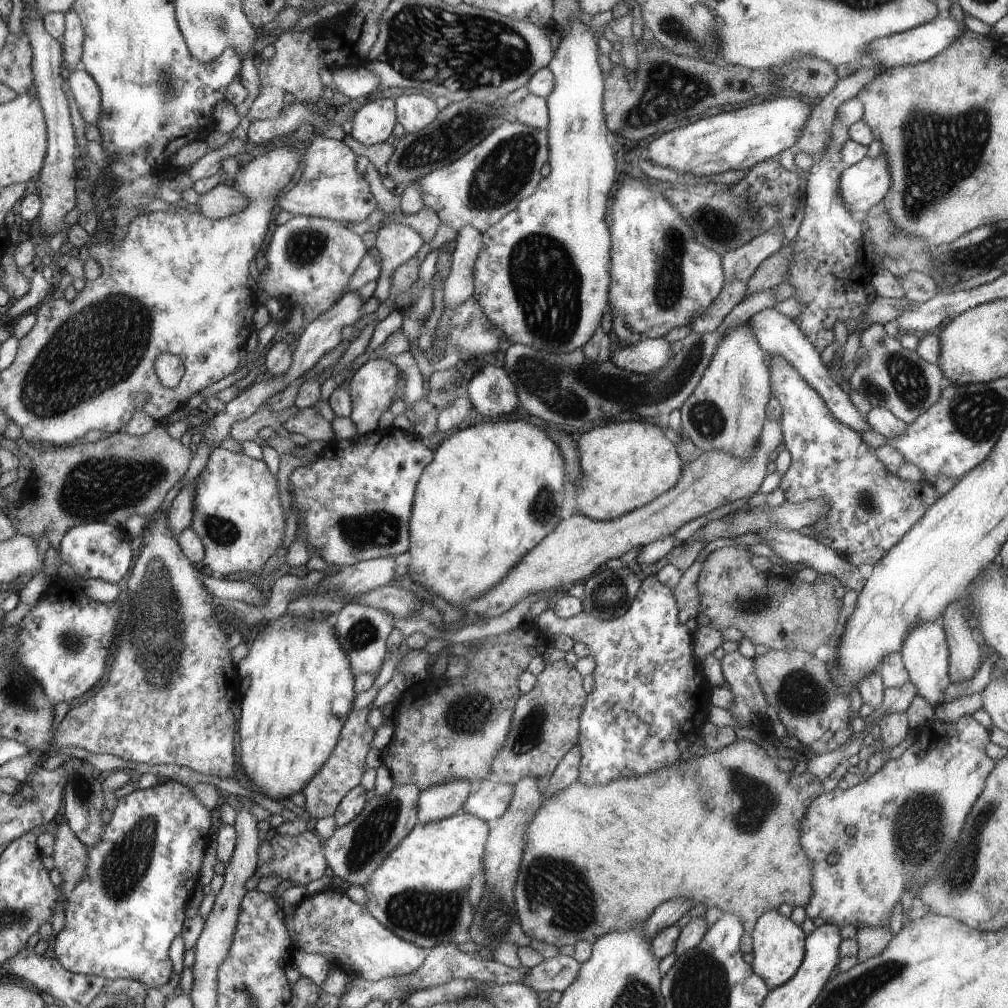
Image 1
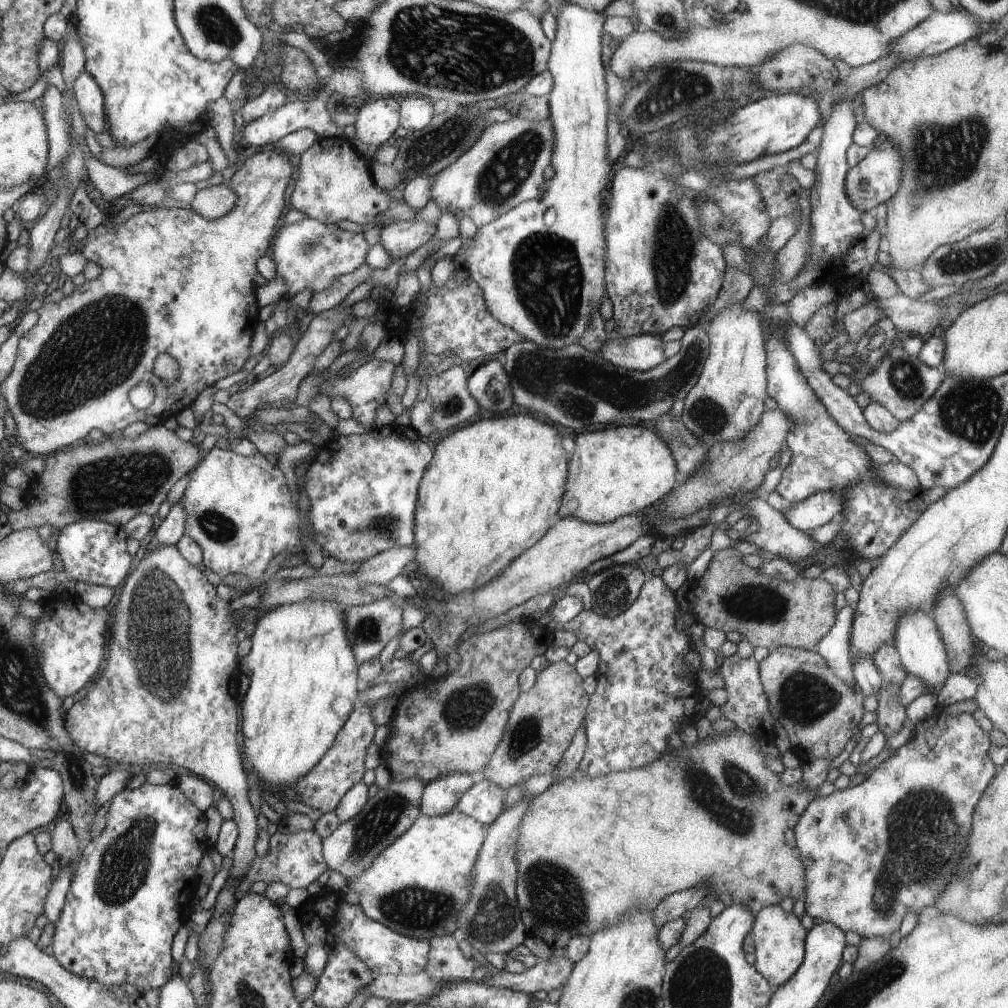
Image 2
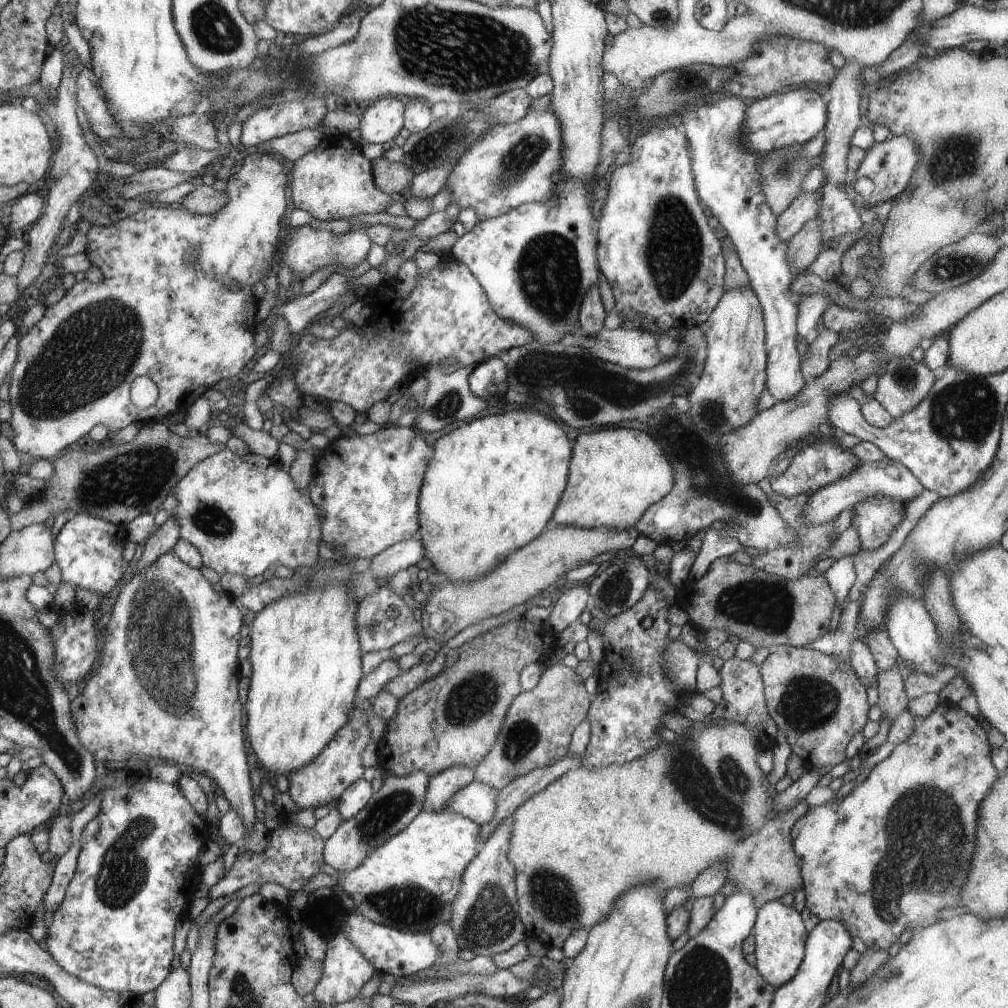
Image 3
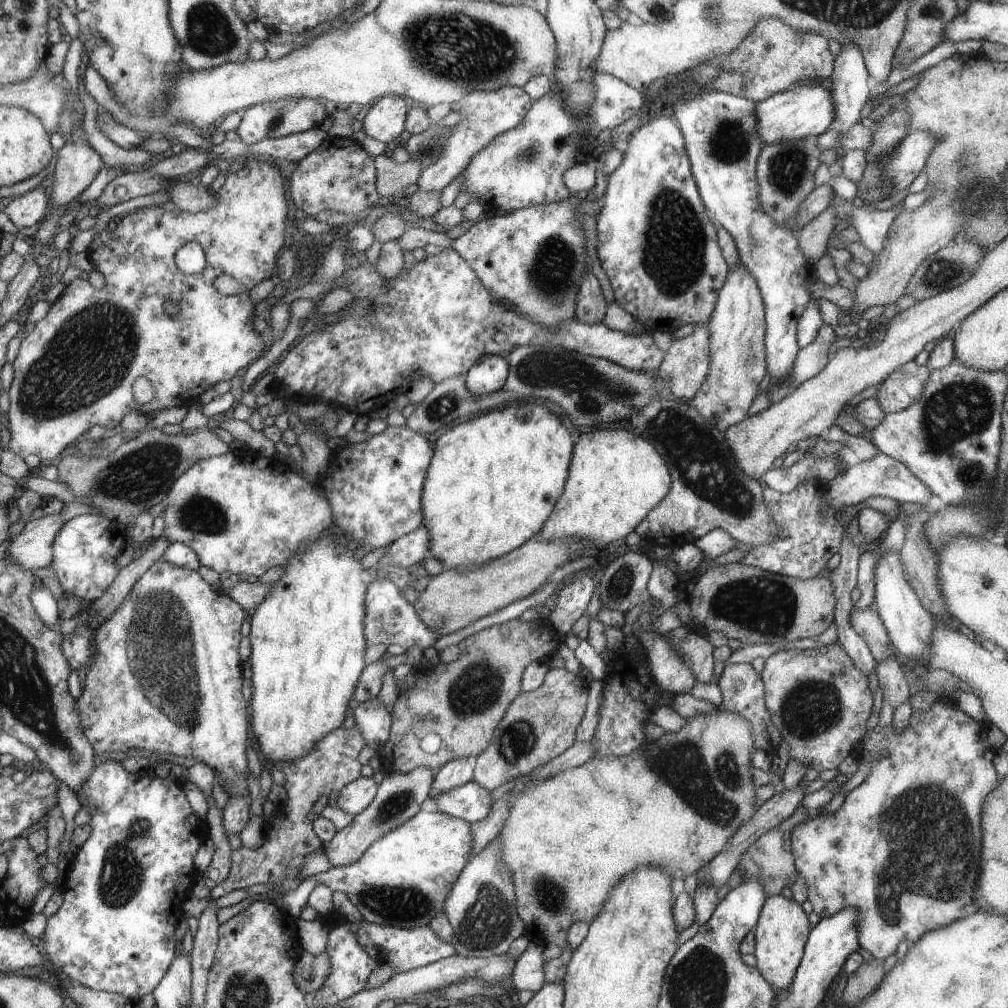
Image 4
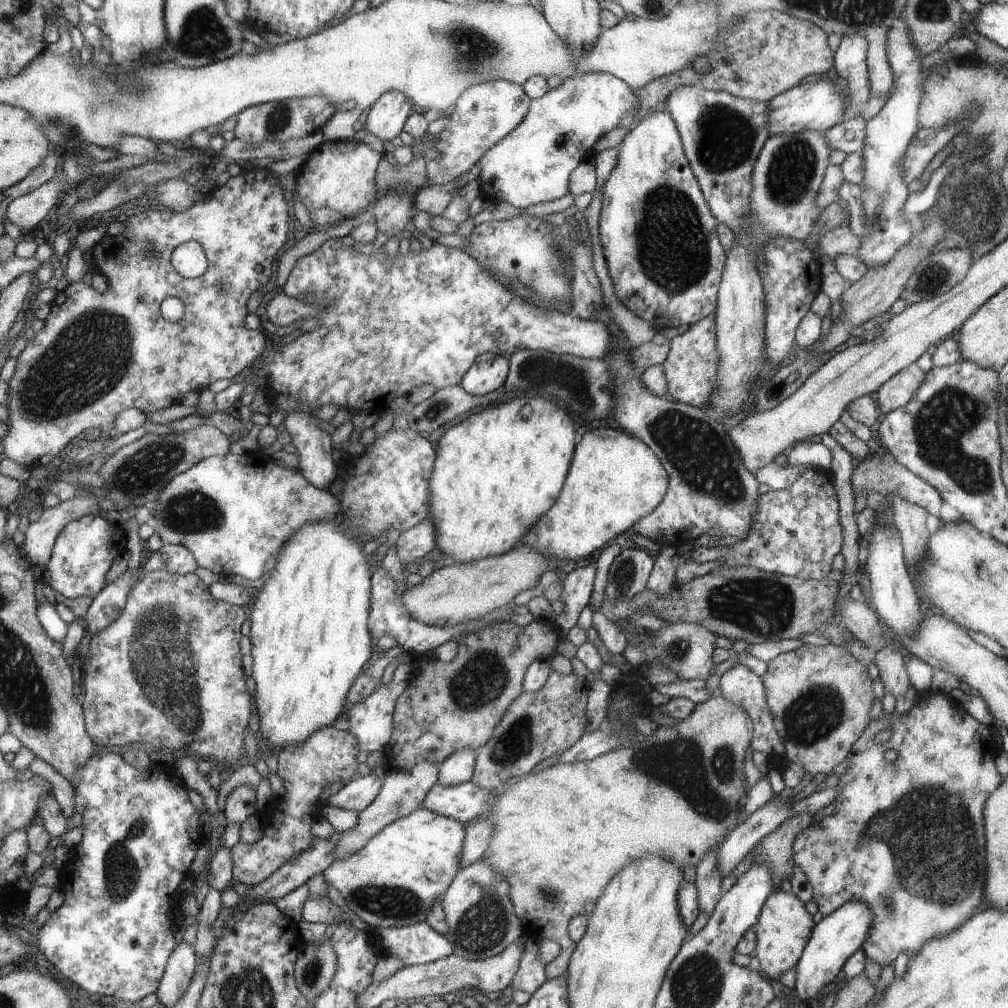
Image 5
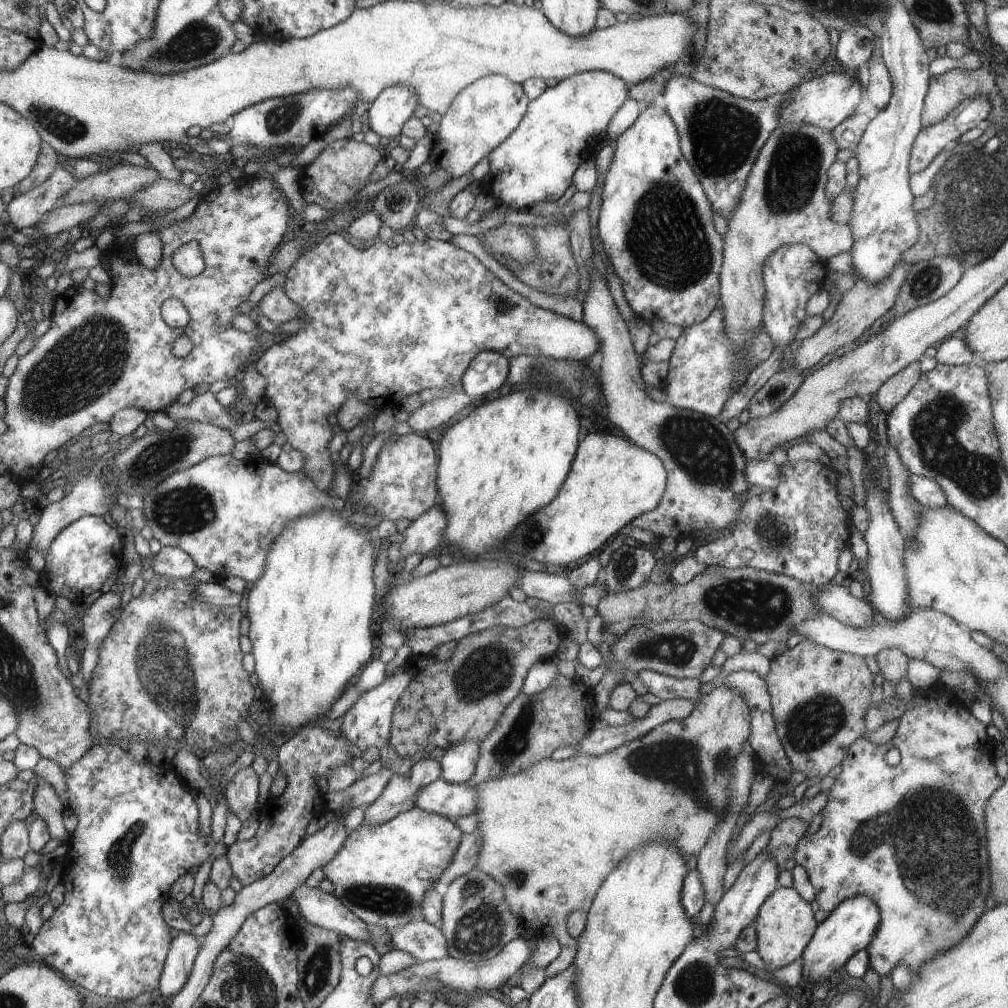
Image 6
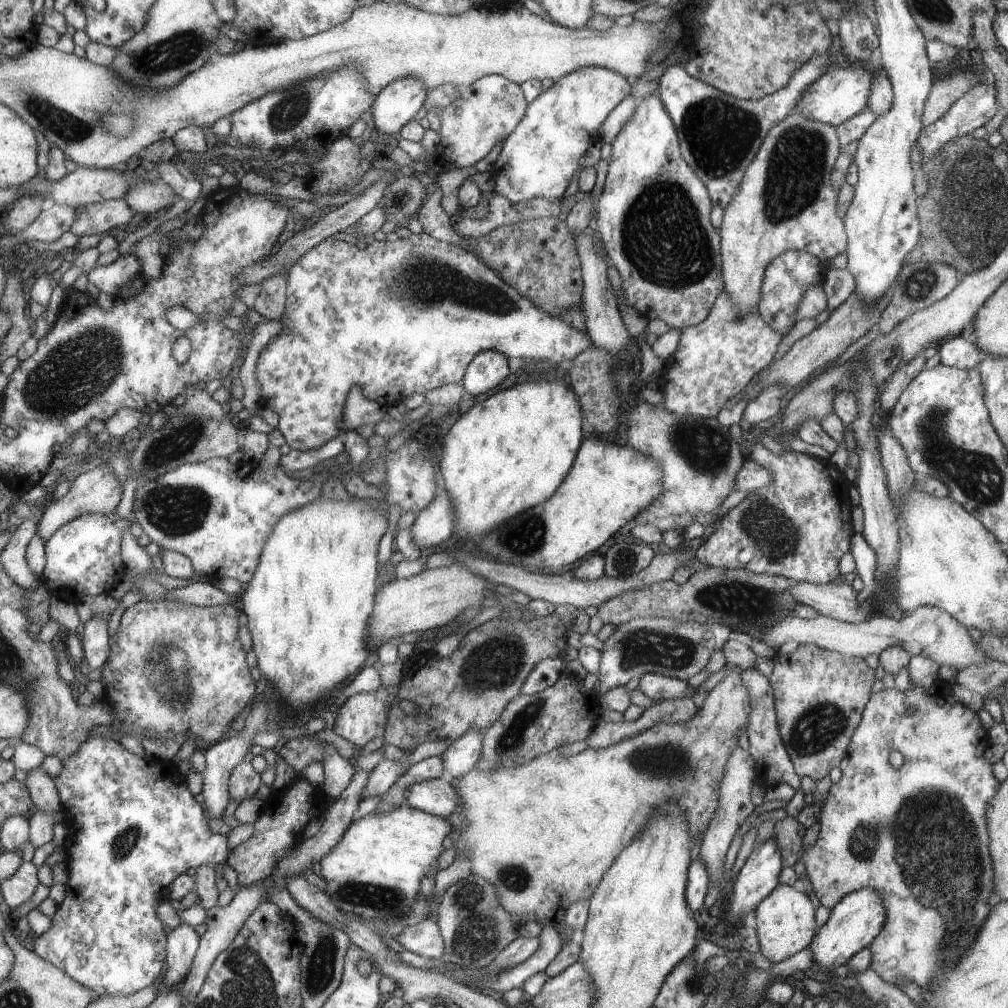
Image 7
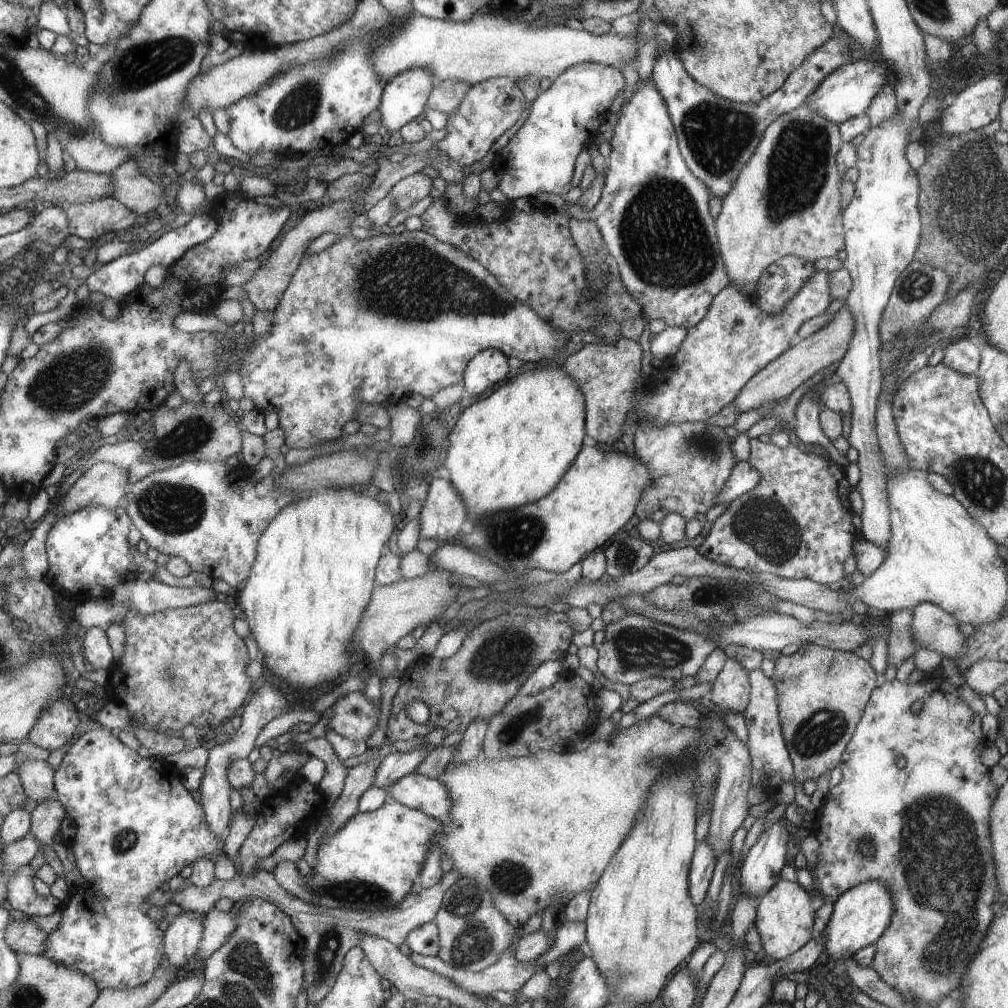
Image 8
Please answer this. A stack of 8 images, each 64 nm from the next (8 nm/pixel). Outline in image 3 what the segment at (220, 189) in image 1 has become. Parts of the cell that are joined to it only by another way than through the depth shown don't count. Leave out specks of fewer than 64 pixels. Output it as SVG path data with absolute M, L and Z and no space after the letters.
M198 185L183 200L184 209L201 215L216 214L229 202L228 193L225 190L216 190L211 186Z

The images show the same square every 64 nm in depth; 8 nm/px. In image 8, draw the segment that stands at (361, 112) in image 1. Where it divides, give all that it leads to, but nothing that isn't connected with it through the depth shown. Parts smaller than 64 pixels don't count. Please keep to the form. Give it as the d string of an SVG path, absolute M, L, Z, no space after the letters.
M411 68L396 75L386 84L377 108L381 126L398 133L405 124L418 119L435 86L429 69Z

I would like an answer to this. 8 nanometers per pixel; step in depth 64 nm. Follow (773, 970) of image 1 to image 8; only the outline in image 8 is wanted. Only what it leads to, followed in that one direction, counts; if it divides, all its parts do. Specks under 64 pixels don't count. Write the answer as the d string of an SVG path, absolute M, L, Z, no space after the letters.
M780 879L773 890L761 896L757 902L757 913L753 924L761 938L762 955L776 961L788 958L800 951L814 932L814 910L810 894L798 882Z

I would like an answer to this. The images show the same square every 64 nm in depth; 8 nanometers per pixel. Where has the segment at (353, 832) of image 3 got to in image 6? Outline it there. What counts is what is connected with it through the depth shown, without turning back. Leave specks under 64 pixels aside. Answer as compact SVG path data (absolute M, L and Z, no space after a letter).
M434 758L418 760L406 774L394 773L387 782L382 794L370 806L365 808L363 824L381 825L392 820L396 815L409 811L415 806L415 798L417 797L418 791L440 778L441 766Z

